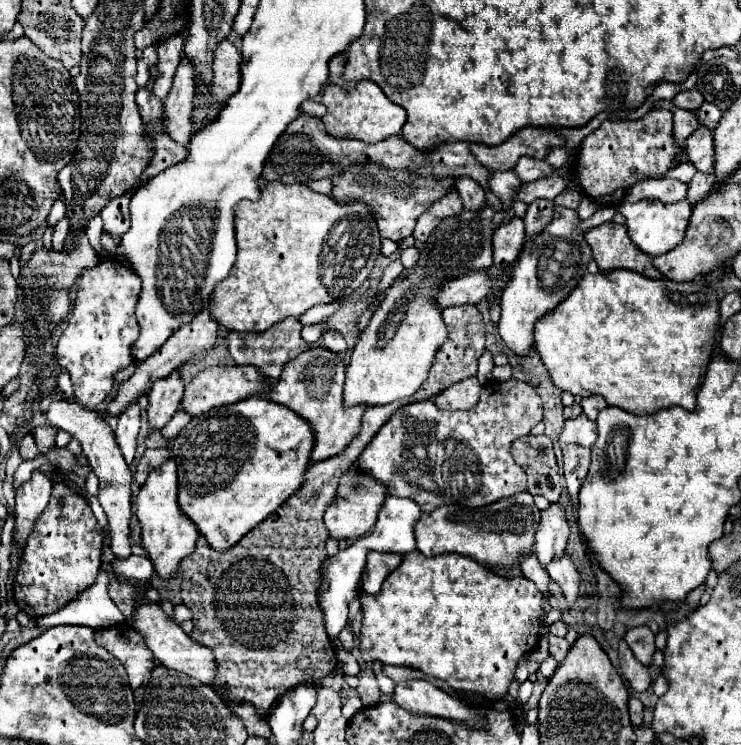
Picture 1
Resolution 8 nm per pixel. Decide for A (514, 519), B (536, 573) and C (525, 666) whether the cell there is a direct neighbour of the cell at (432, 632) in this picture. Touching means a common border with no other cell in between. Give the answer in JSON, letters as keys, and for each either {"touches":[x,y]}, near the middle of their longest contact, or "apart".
{"A":{"touches":[451,553]},"B":{"touches":[539,589]},"C":{"touches":[517,665]}}

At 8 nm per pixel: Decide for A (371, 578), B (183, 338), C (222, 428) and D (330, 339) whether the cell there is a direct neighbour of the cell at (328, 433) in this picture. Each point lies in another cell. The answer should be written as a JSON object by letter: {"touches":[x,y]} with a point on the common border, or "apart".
{"A":"apart","B":"apart","C":{"touches":[299,417]},"D":{"touches":[331,351]}}

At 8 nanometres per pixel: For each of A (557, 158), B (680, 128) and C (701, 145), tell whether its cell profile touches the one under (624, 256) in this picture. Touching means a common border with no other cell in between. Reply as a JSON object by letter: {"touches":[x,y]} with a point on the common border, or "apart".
{"A":"apart","B":"apart","C":"apart"}

